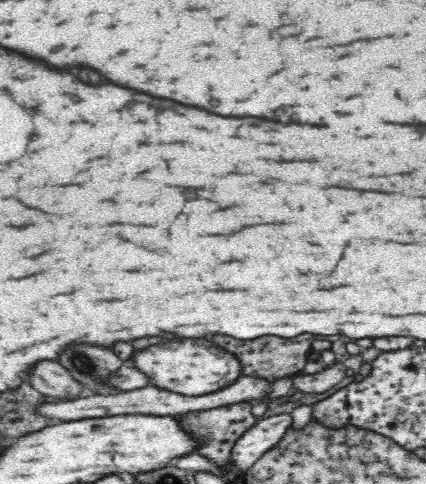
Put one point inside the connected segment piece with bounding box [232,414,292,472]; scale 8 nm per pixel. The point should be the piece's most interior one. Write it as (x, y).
(257, 442)

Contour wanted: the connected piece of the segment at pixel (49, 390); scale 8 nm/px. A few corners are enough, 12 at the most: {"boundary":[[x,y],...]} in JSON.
{"boundary":[[54,360],[34,364],[28,380],[46,396],[76,398],[82,386]]}

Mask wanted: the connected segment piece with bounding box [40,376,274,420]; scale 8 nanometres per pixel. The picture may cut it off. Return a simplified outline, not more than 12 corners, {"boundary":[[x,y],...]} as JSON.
{"boundary":[[240,376],[206,396],[154,386],[44,404],[44,416],[84,420],[116,414],[176,416],[262,398],[266,380]]}

